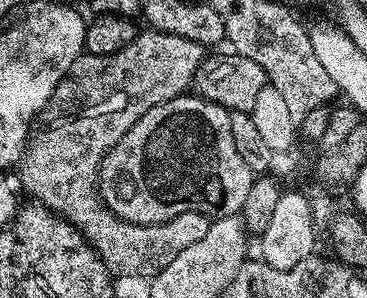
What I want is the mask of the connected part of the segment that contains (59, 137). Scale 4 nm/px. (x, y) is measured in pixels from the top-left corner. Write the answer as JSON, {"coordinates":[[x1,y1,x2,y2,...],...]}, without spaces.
{"coordinates":[[153,30,139,31,138,37,128,42,128,46,124,46,124,50,116,54,79,56,76,62,72,62,68,74,56,86,49,102,51,109,62,108,62,117,51,128,39,127,31,135,17,165,17,183,20,188,22,183,21,191,26,191,30,195,28,197,62,217,78,230,115,277,152,278,160,270,164,270,168,262,173,262,183,250,188,250,188,246,200,242,200,238,208,234,212,223,211,217,199,212,176,214,176,218,163,224,129,224,128,221,112,214,112,210,106,208,106,203,98,194,98,171,108,150,116,146,116,142,120,142,120,138,124,138,124,134,128,134,128,130,132,130,132,126,136,126,136,122,144,118,144,114,148,114,152,106,160,106,172,98,183,95,193,85,194,75,203,59,203,45,188,38,180,38,176,34,164,34]]}

